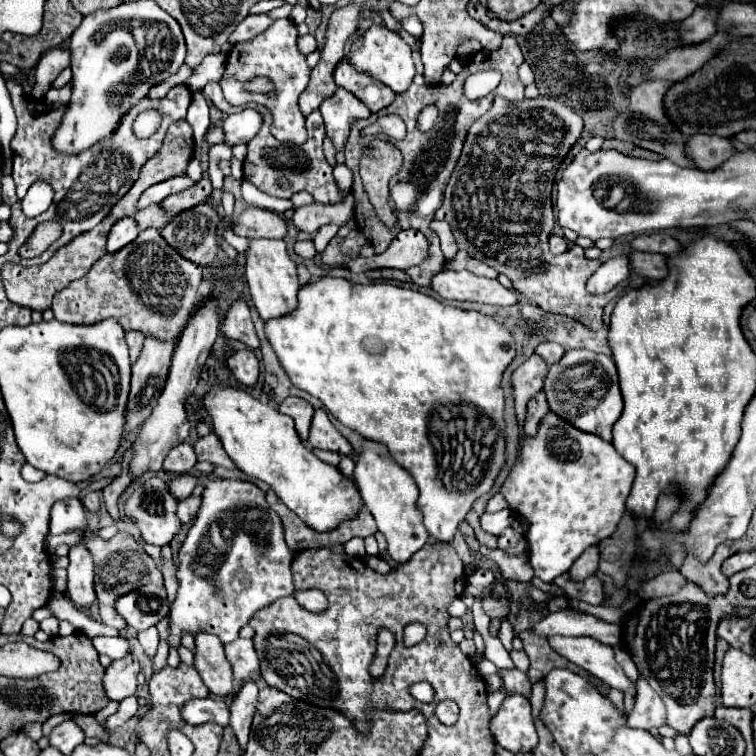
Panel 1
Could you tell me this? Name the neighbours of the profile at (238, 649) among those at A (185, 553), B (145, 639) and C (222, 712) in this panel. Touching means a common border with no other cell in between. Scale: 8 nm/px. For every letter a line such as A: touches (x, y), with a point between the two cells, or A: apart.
A: touches (231, 641)
B: apart
C: apart

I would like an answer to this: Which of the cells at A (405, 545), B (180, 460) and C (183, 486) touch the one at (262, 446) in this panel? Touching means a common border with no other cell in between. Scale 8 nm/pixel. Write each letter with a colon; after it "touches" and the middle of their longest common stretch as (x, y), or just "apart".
A: touches (358, 490)
B: apart
C: apart

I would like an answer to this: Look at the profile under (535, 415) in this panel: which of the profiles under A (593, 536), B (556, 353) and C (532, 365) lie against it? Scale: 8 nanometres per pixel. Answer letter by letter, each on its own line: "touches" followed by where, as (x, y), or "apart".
A: touches (537, 428)
B: apart
C: touches (527, 406)

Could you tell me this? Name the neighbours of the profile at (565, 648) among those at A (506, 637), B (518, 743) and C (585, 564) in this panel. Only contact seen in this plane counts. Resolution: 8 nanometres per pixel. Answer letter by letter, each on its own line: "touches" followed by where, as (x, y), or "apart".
A: apart
B: apart
C: apart

